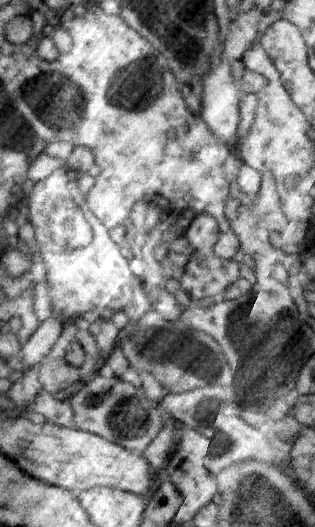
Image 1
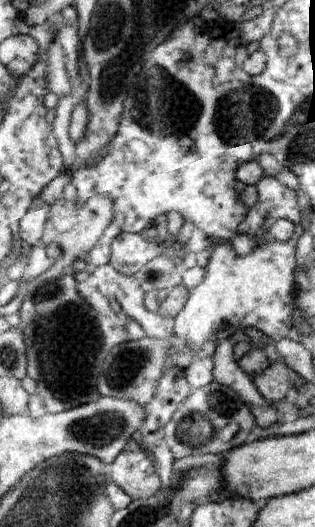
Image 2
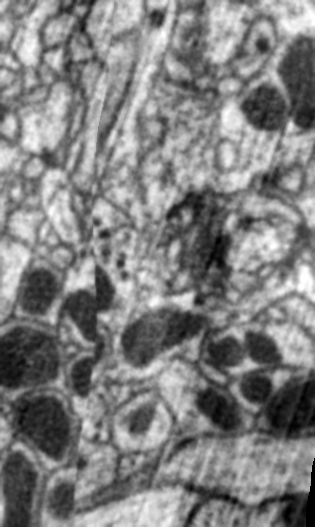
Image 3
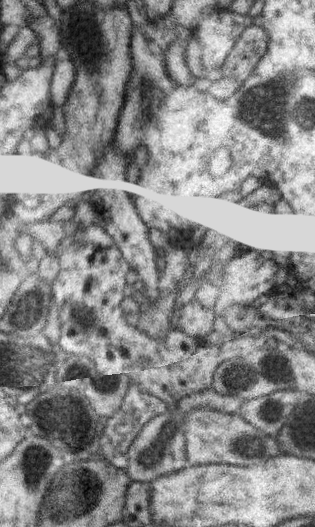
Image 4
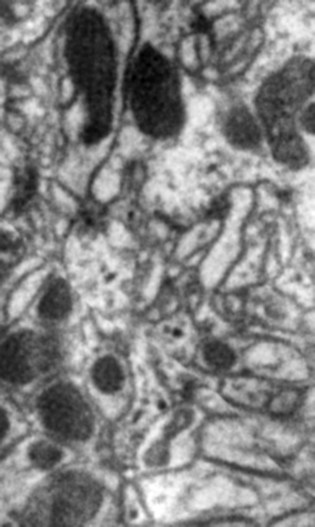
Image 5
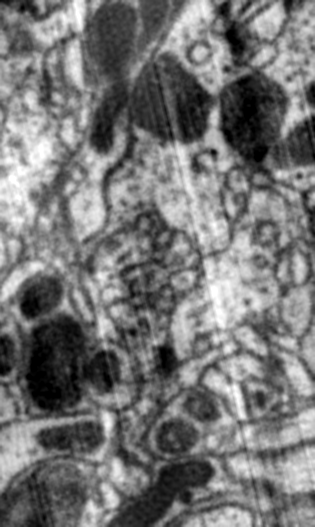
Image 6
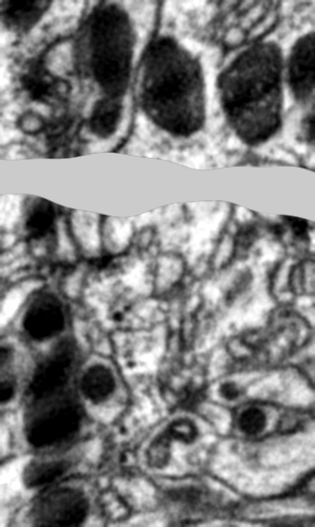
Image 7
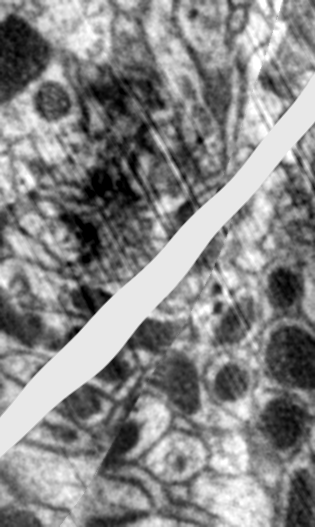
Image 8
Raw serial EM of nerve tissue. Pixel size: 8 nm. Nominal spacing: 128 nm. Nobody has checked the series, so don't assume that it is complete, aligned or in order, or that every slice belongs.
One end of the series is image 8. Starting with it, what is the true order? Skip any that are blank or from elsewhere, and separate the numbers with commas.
8, 3, 4, 5, 7, 6, 2, 1

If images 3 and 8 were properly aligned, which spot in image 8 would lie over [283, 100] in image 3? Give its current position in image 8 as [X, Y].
[27, 92]

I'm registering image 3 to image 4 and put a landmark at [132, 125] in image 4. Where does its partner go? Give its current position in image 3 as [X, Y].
[144, 119]

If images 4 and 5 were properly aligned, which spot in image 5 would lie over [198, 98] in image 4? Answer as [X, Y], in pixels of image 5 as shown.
[199, 93]

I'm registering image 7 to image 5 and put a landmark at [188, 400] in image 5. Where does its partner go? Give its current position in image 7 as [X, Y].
[174, 413]

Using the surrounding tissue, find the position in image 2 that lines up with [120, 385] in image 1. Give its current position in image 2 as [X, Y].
[210, 394]

